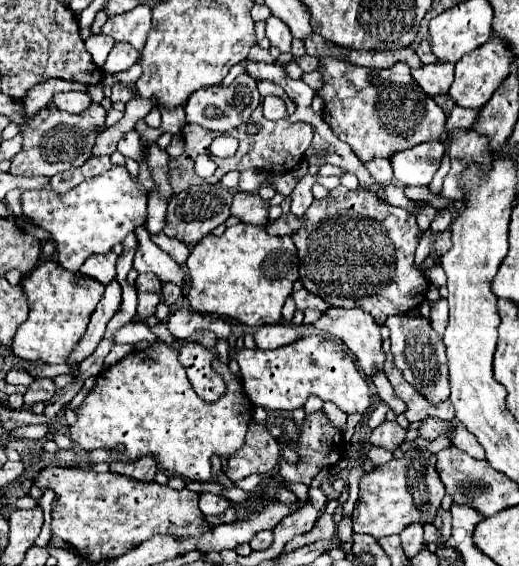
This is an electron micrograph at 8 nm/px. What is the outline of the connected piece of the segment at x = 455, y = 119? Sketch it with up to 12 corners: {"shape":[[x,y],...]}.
{"shape":[[455,107],[447,119],[447,129],[473,127],[479,111]]}

